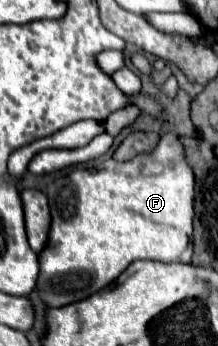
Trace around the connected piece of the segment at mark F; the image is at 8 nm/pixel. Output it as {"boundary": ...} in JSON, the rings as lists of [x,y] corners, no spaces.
{"boundary":[[[167,132],[159,138],[155,150],[147,156],[139,154],[129,162],[105,160],[95,168],[73,170],[55,178],[47,186],[47,198],[51,208],[51,232],[47,248],[41,252],[41,276],[37,292],[51,308],[67,306],[89,298],[101,288],[109,286],[119,274],[135,260],[159,260],[159,262],[189,262],[193,254],[193,200],[195,178],[191,166],[185,162],[185,150],[179,136]]]}

